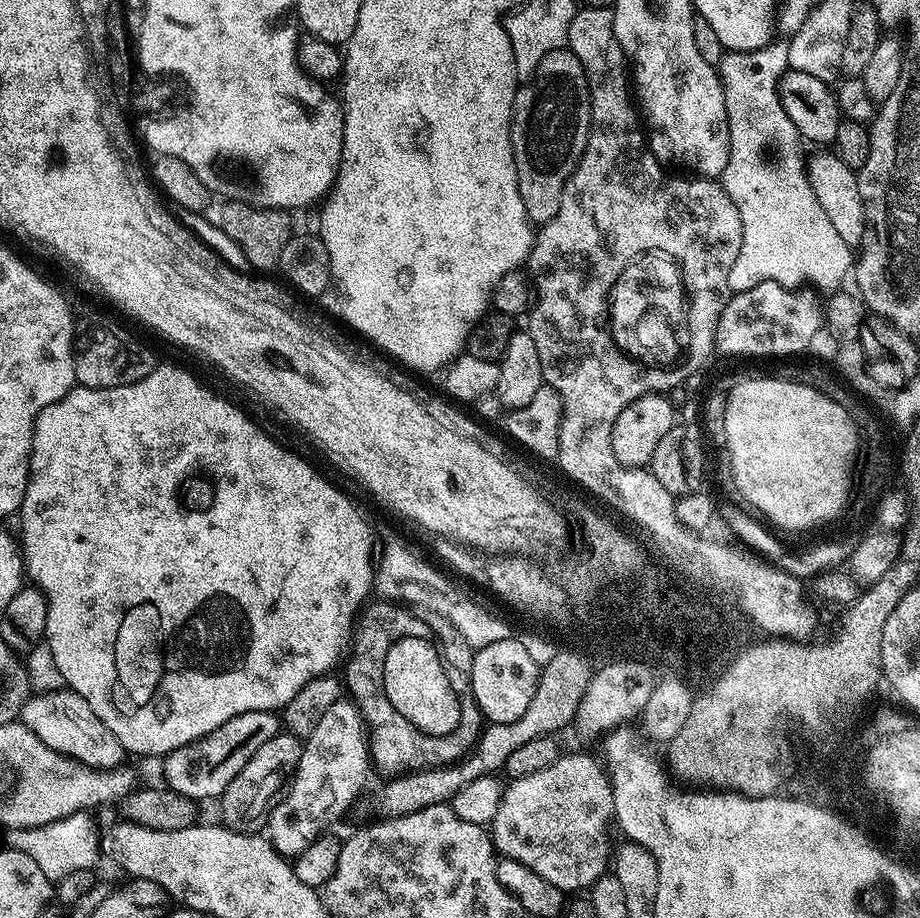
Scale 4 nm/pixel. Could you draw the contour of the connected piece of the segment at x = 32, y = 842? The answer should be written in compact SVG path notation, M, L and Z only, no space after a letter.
M75 812L46 826L7 829L7 847L22 854L30 854L30 858L38 862L38 870L46 874L49 882L66 878L66 874L74 870L95 869L96 859L102 856L102 832L101 829L96 829L96 824L90 817L88 812Z

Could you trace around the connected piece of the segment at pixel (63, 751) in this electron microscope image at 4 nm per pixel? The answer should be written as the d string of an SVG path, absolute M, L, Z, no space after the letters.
M63 690L29 695L24 703L22 722L39 740L46 742L50 750L60 756L69 756L88 768L119 768L125 763L126 753L116 735L77 692Z

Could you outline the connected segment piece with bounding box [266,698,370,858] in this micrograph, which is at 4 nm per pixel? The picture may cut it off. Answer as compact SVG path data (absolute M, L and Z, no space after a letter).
M341 698L326 710L314 732L304 740L302 758L290 777L290 787L268 813L266 835L274 850L285 858L295 858L310 846L310 842L325 835L335 820L347 814L348 807L363 790L368 768L370 772L364 721L351 699Z

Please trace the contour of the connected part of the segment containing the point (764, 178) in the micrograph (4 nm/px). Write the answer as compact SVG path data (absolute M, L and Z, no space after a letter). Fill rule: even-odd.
M773 39L772 43L753 52L739 50L725 51L718 65L720 78L724 86L726 102L726 118L728 119L728 137L730 138L730 158L726 162L726 170L722 183L726 194L738 206L738 214L742 218L742 250L738 258L734 258L734 266L730 270L728 287L733 293L745 292L758 282L773 280L787 288L807 285L810 280L817 289L825 288L831 294L841 287L844 279L849 279L854 268L853 245L842 242L838 230L830 226L830 218L816 201L816 196L808 184L805 157L800 157L802 137L799 130L786 118L786 110L782 110L780 101L780 80L788 67L788 40ZM776 148L778 152L772 160L768 160L768 150Z

